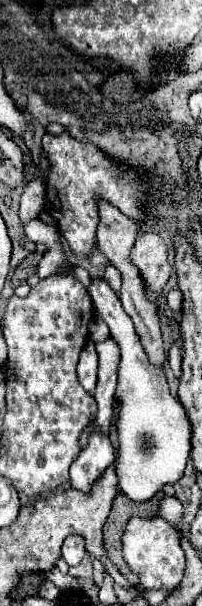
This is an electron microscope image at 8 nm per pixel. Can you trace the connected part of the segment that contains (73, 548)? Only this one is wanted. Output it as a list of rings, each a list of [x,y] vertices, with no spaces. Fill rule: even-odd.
[[[68,536],[62,544],[62,558],[68,562],[68,566],[76,566],[84,558],[84,538],[80,536]]]

